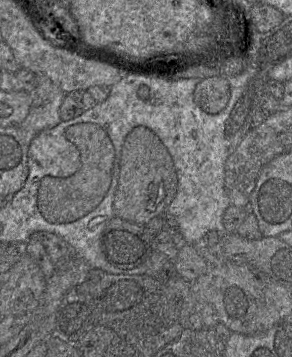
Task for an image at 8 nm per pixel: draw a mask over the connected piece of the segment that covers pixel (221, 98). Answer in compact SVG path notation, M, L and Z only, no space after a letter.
M208 77L200 80L194 90L194 101L206 113L221 112L230 99L230 86L226 77Z

